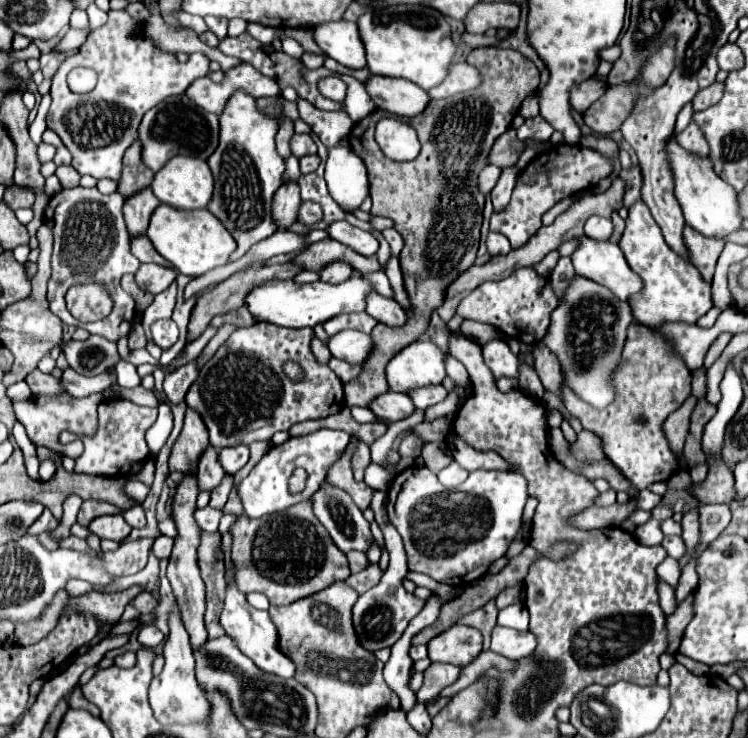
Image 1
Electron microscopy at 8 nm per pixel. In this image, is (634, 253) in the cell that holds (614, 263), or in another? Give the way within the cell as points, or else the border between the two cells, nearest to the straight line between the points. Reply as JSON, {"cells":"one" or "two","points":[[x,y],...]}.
{"cells":"two","points":[[618,244],[631,270],[642,278],[642,290],[637,295],[630,297],[630,303]]}

